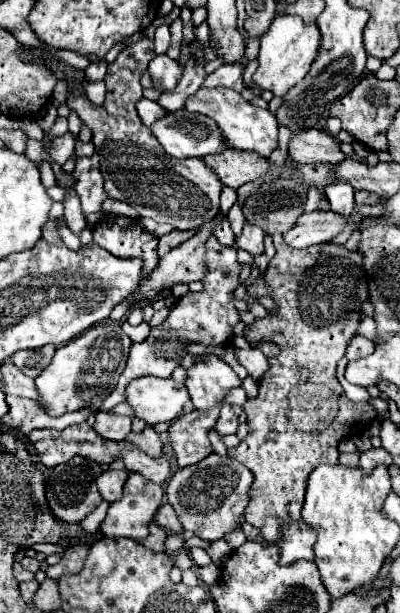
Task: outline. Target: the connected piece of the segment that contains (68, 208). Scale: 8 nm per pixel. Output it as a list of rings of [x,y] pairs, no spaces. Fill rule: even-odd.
[[[59,184],[61,188],[65,188],[65,200],[63,200],[63,204],[65,204],[65,222],[67,222],[67,226],[71,228],[71,232],[75,232],[75,235],[79,235],[79,232],[87,226],[87,222],[85,222],[85,218],[83,218],[83,210],[81,210],[81,204],[79,204],[79,200],[77,200],[77,194],[73,192],[73,188],[67,188],[67,186],[63,186],[63,184]]]

